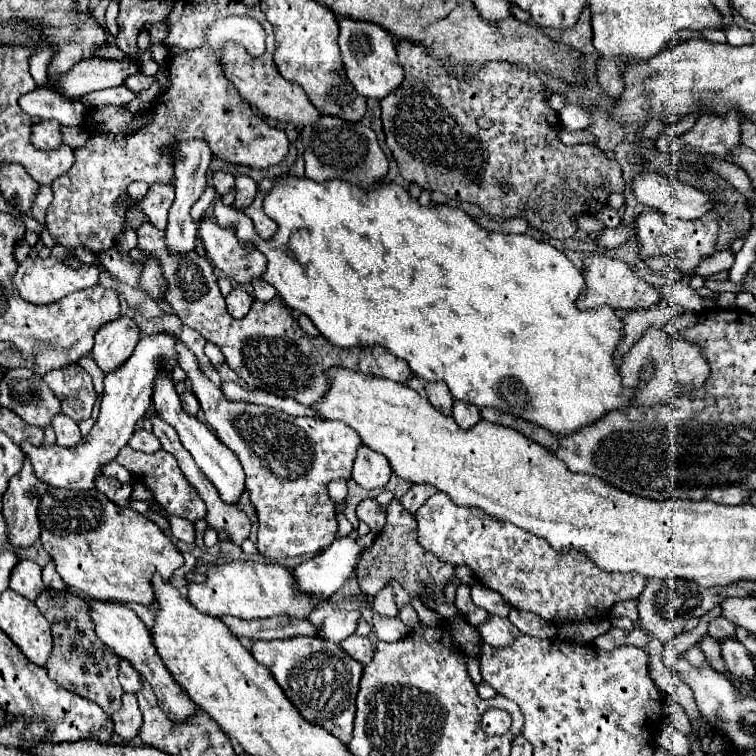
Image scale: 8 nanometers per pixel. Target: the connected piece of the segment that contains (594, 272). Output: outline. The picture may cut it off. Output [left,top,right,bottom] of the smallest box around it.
[576,256,660,310]

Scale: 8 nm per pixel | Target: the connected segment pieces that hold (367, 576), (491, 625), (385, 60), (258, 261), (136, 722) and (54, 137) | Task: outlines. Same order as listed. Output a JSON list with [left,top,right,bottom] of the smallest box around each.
[[356,498,454,596],[480,616,520,648],[338,18,404,100],[198,218,266,286],[110,694,142,740],[30,120,62,150]]

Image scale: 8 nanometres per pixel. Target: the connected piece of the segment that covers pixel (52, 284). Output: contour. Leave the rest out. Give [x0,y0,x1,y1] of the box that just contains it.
[14,256,100,304]

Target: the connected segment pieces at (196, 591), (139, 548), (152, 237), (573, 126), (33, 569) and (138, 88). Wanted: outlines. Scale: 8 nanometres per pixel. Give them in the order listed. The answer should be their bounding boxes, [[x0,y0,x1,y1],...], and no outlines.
[[188,562,320,620],[38,488,184,604],[138,222,164,252],[560,104,592,132],[10,560,44,602],[124,74,154,92]]

